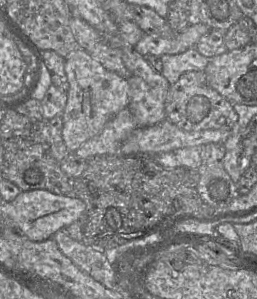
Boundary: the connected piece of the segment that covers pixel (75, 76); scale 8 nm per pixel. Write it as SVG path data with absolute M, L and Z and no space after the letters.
M82 48L76 49L65 58L65 73L69 89L62 114L62 138L71 153L76 152L83 143L100 134L109 120L128 107L129 84L117 73L105 69Z

